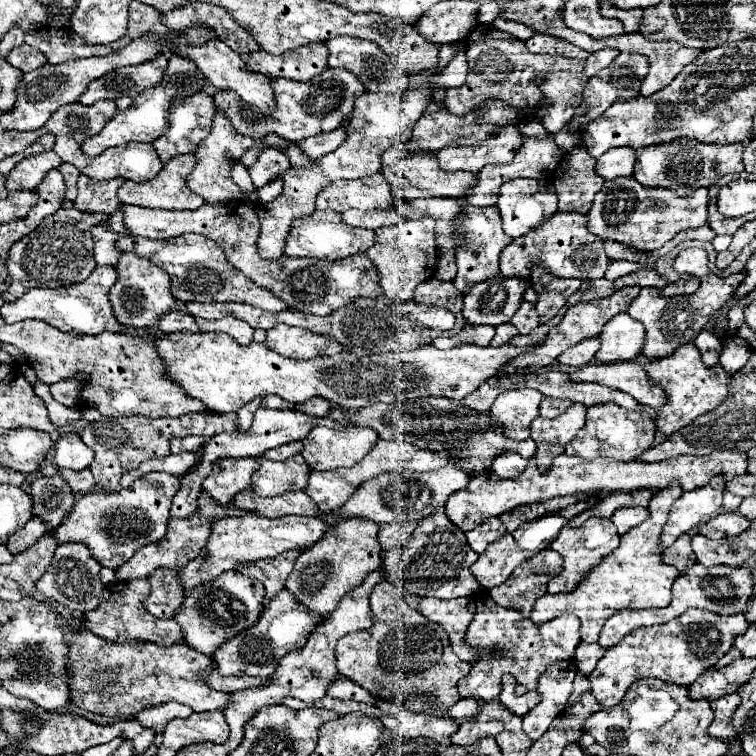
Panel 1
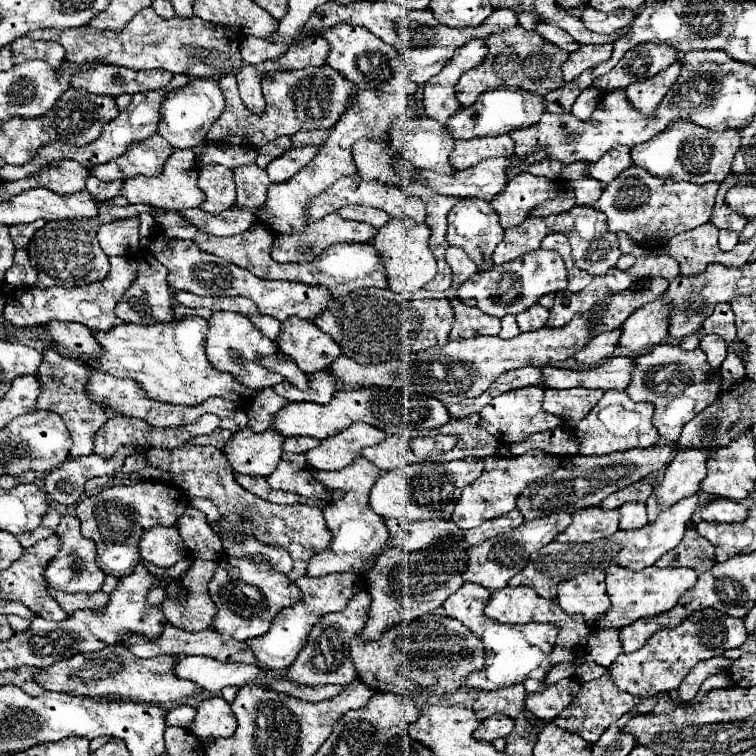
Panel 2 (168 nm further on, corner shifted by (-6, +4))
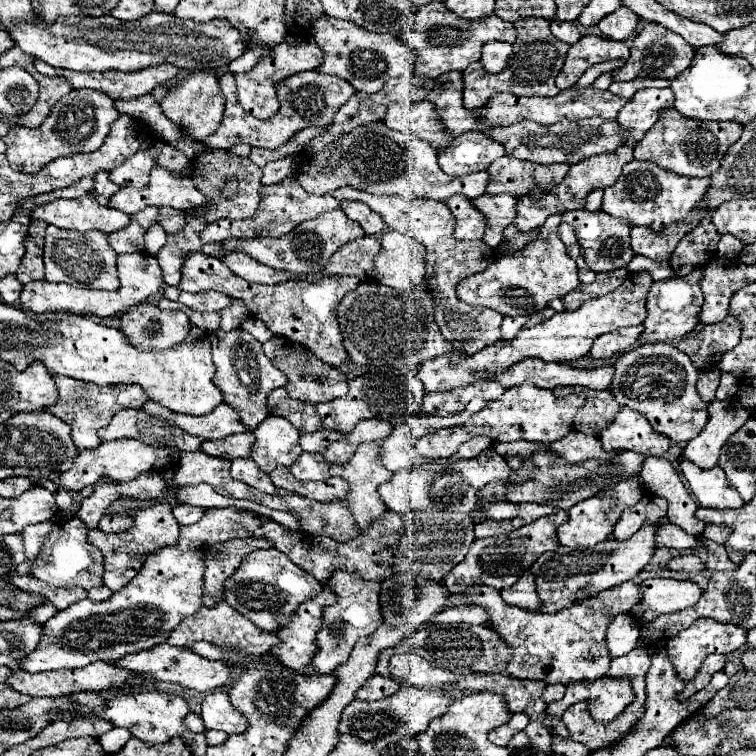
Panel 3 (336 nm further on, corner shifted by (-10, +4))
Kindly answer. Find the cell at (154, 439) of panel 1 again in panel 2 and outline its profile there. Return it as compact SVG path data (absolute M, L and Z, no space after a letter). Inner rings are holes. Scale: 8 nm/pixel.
M204 414L200 416L196 422L192 424L186 424L186 426L174 426L174 428L156 428L156 426L150 426L148 422L140 420L140 418L128 418L128 416L112 416L108 418L108 422L96 432L94 436L94 452L102 458L112 458L116 454L116 450L120 446L130 446L130 448L138 448L138 450L152 450L152 448L178 448L178 446L184 446L192 436L198 436L198 434L208 434L212 430L216 430L220 426L220 418L214 416L214 414Z

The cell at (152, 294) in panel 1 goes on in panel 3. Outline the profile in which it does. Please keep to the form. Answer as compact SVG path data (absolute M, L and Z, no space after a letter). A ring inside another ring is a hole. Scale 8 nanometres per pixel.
M142 302L120 316L120 332L126 340L146 352L168 350L188 338L192 324L184 312L164 312Z

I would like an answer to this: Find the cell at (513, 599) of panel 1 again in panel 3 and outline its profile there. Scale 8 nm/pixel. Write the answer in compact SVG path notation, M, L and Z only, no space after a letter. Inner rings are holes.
M644 524L644 528L640 528L640 532L636 532L628 540L616 540L608 536L604 542L592 548L580 550L580 548L558 546L552 552L544 552L544 556L540 556L540 560L536 560L536 564L530 568L532 574L536 576L536 592L542 602L540 612L552 614L552 612L570 608L576 602L578 592L594 596L626 580L634 580L656 550L656 544L654 544L656 528L658 524Z

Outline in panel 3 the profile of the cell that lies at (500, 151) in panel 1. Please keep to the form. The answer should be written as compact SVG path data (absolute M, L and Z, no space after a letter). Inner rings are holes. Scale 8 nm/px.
M480 132L460 134L438 154L440 168L452 176L464 176L486 170L496 158L504 156L504 146L488 140Z

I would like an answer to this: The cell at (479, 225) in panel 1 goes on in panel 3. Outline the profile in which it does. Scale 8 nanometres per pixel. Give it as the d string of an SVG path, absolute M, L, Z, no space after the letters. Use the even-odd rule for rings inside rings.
M454 194L446 200L446 206L450 208L450 212L454 214L454 220L456 220L456 228L454 228L456 238L474 240L474 238L484 236L486 220L484 220L484 216L480 216L480 212L476 212L472 208L472 202L466 196Z

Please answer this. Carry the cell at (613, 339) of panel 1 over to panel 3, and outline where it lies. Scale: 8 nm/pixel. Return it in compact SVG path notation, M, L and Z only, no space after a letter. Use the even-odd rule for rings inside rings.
M698 266L684 278L670 278L664 282L654 282L648 292L648 318L644 320L644 332L640 336L642 342L672 342L678 340L690 332L696 330L700 324L700 308L702 308L702 290L700 290L700 278L702 268Z

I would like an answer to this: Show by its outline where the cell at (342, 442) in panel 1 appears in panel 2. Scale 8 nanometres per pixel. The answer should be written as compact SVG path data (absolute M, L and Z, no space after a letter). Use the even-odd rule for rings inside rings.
M358 422L338 432L336 436L322 438L320 444L308 450L306 458L316 470L340 470L350 466L362 448L376 446L386 438L386 434L370 424Z

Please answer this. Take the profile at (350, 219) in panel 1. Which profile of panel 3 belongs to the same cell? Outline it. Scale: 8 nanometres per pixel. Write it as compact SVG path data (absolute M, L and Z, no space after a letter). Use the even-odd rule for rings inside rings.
M344 200L340 204L340 208L346 212L346 216L354 222L360 224L360 228L370 234L370 236L376 236L376 234L382 234L386 230L386 222L384 218L374 212L368 204L362 204L362 202L354 202L354 200Z

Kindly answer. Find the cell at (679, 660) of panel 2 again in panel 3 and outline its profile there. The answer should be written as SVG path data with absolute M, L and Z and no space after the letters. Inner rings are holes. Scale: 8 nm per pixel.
M696 620L696 624L692 624L684 632L680 632L676 638L668 640L668 654L670 654L670 660L672 660L678 676L684 682L690 682L696 676L696 672L700 670L700 666L708 654L730 654L730 652L738 650L744 644L744 640L746 640L744 628L736 628L734 624L720 624L716 620Z

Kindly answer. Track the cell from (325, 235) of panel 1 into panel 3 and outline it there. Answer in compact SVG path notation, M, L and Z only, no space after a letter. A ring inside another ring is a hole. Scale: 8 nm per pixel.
M336 208L332 212L324 212L312 220L306 220L298 224L292 232L288 232L282 238L226 238L222 242L224 252L244 252L252 256L256 262L270 266L274 270L286 270L292 274L310 274L320 272L322 264L330 260L330 256L350 240L362 238L366 232L360 232L358 224L352 224L348 216L342 212L342 208Z

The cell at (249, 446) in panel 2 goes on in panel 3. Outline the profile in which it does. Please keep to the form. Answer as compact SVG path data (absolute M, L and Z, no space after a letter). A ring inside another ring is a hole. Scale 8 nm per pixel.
M268 416L264 422L260 422L260 426L254 432L256 442L252 448L250 458L266 472L270 474L274 468L278 466L292 466L292 460L296 460L302 454L302 446L300 446L300 432L298 428L294 428L286 418L282 416Z

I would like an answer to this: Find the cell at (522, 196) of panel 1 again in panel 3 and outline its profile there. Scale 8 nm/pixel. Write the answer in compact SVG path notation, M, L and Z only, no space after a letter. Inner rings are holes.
M480 196L472 200L472 206L486 216L488 228L484 232L484 242L490 248L500 244L500 236L506 226L516 218L516 198L514 196Z

